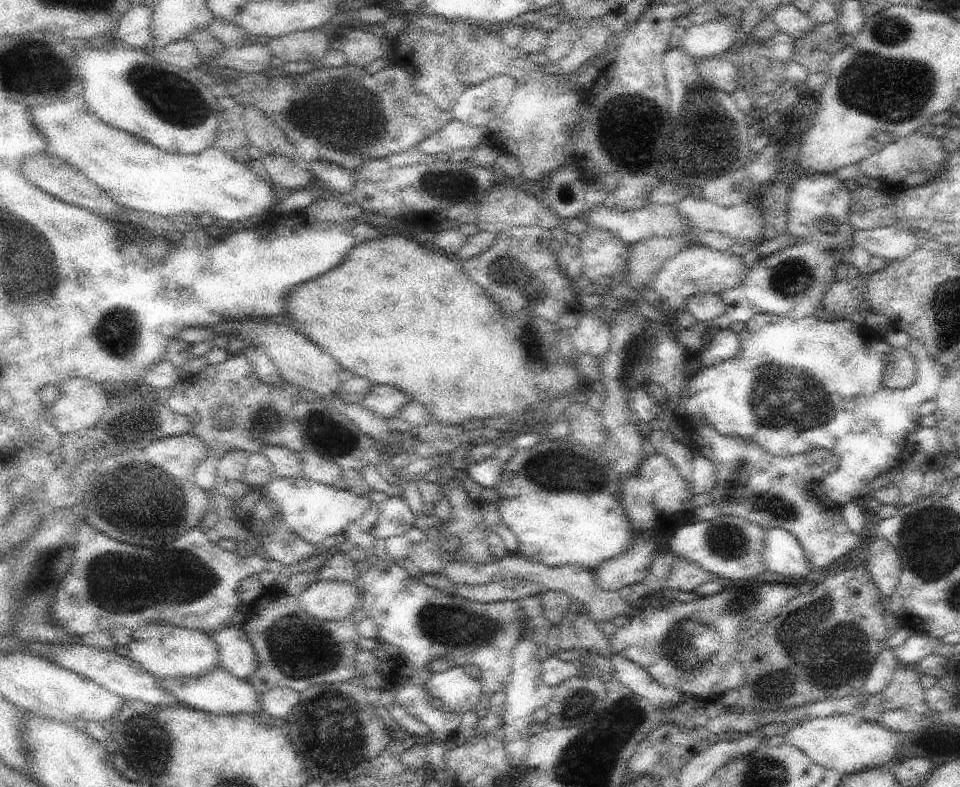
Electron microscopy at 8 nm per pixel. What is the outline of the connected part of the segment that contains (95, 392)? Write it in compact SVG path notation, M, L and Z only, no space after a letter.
M72 378L72 380L57 387L60 396L52 406L52 416L54 416L54 426L60 430L62 435L94 428L112 402L108 393L111 387L104 390L101 384L88 380L88 378Z

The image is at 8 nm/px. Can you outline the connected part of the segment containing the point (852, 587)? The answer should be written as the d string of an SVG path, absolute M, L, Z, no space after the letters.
M865 563L852 570L834 572L822 584L815 585L810 594L796 596L757 636L741 640L740 661L746 680L740 686L737 700L732 702L732 709L740 707L744 714L754 712L756 716L764 716L768 712L788 712L806 704L856 696L868 680L874 660L885 648L889 636L884 621L886 605Z

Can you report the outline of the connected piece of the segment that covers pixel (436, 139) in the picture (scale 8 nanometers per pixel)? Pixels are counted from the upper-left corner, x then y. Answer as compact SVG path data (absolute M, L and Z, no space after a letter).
M454 120L444 126L442 131L436 132L430 138L426 138L424 142L420 142L416 149L428 156L434 156L435 159L446 161L453 151L465 148L478 149L484 139L492 143L487 127L474 127Z

